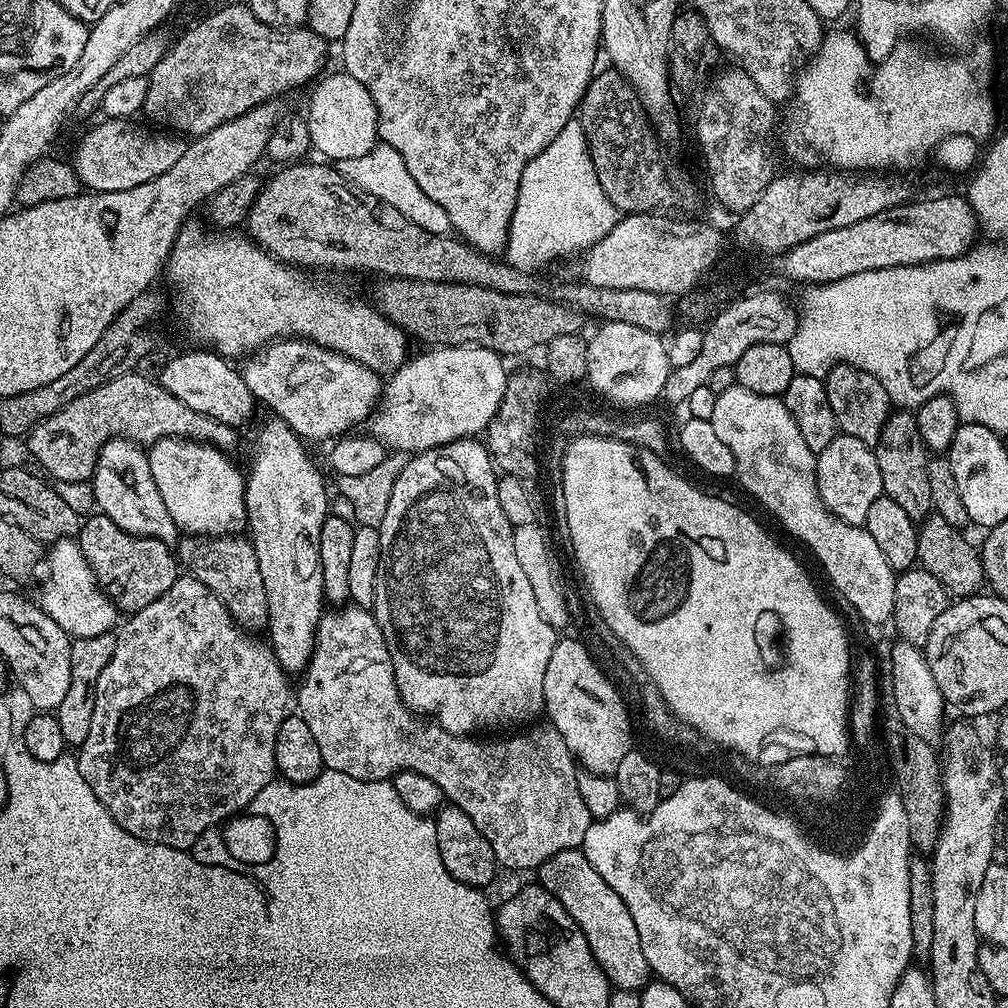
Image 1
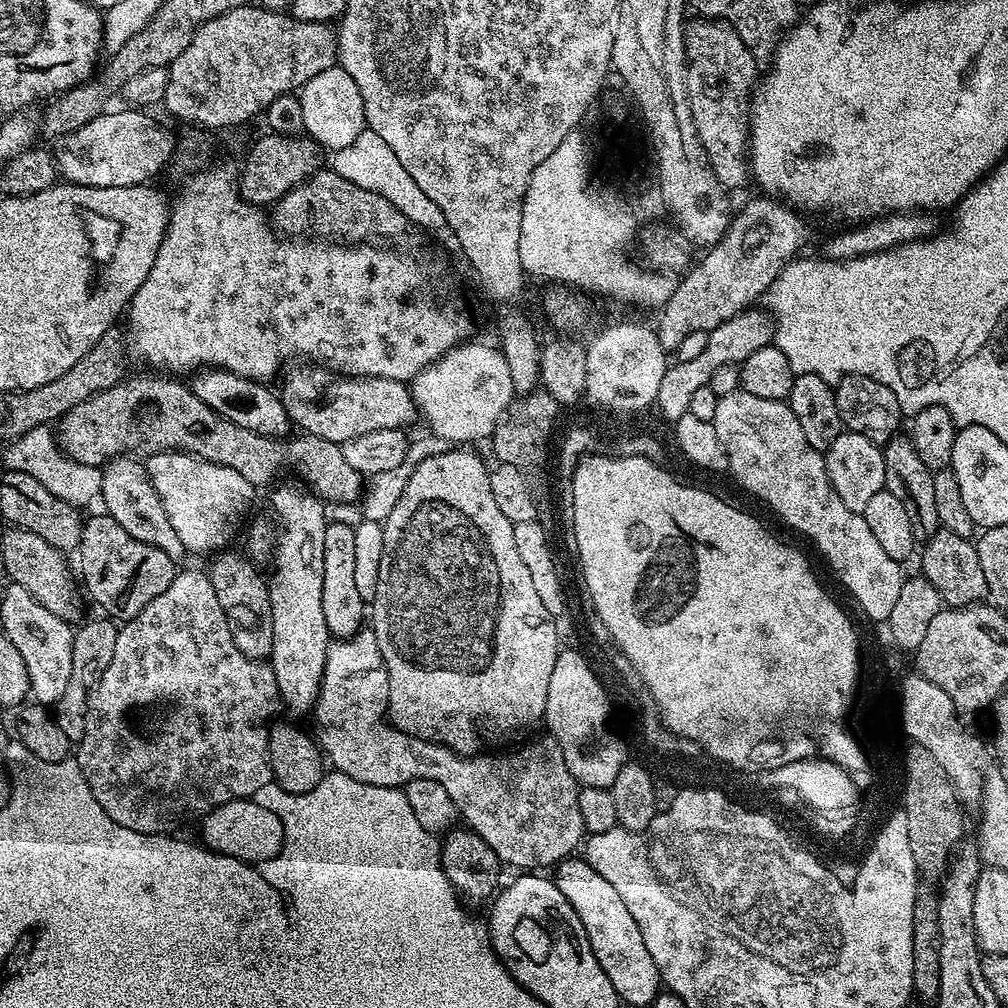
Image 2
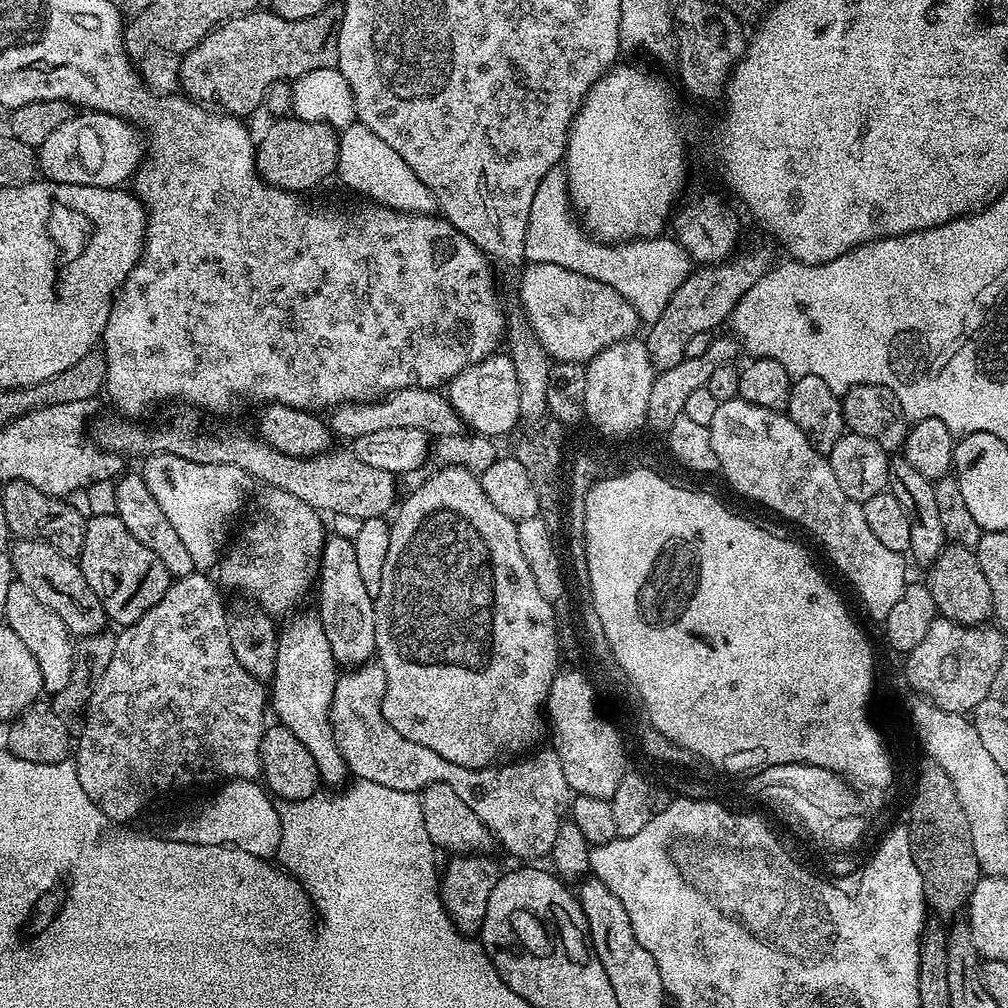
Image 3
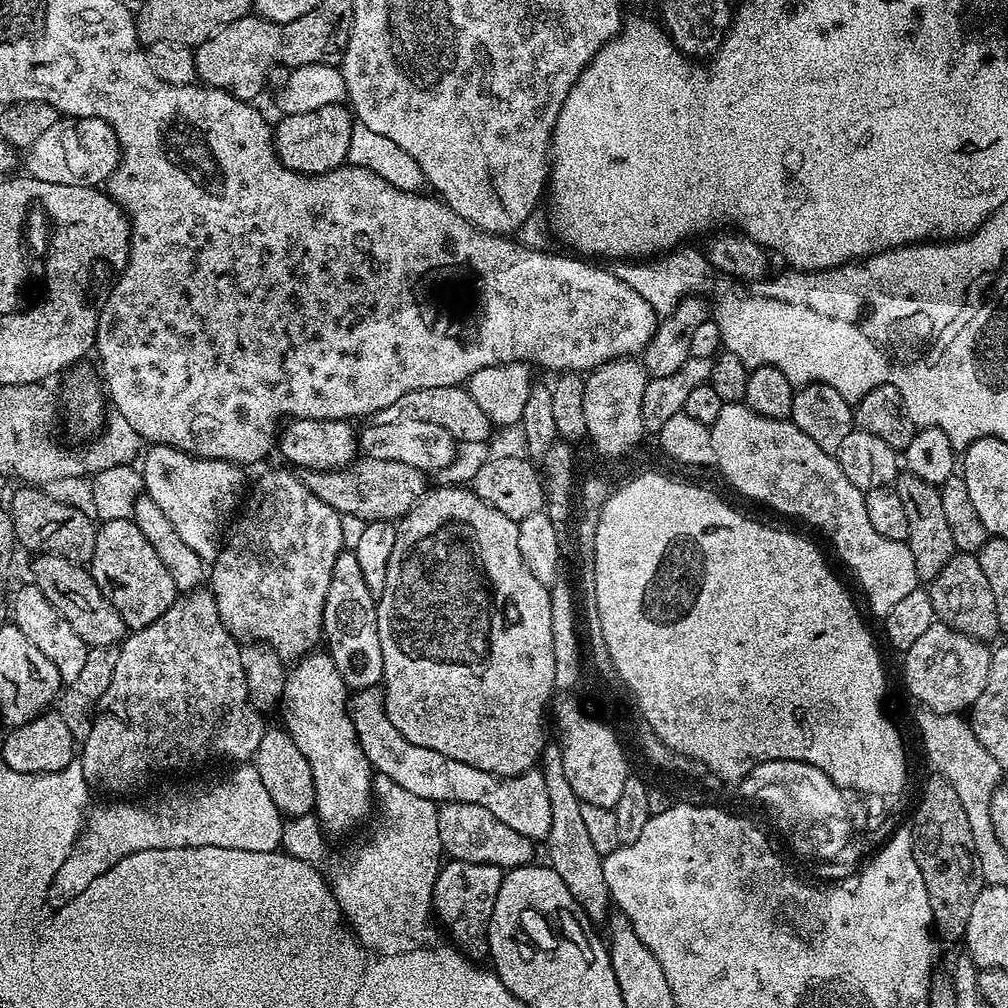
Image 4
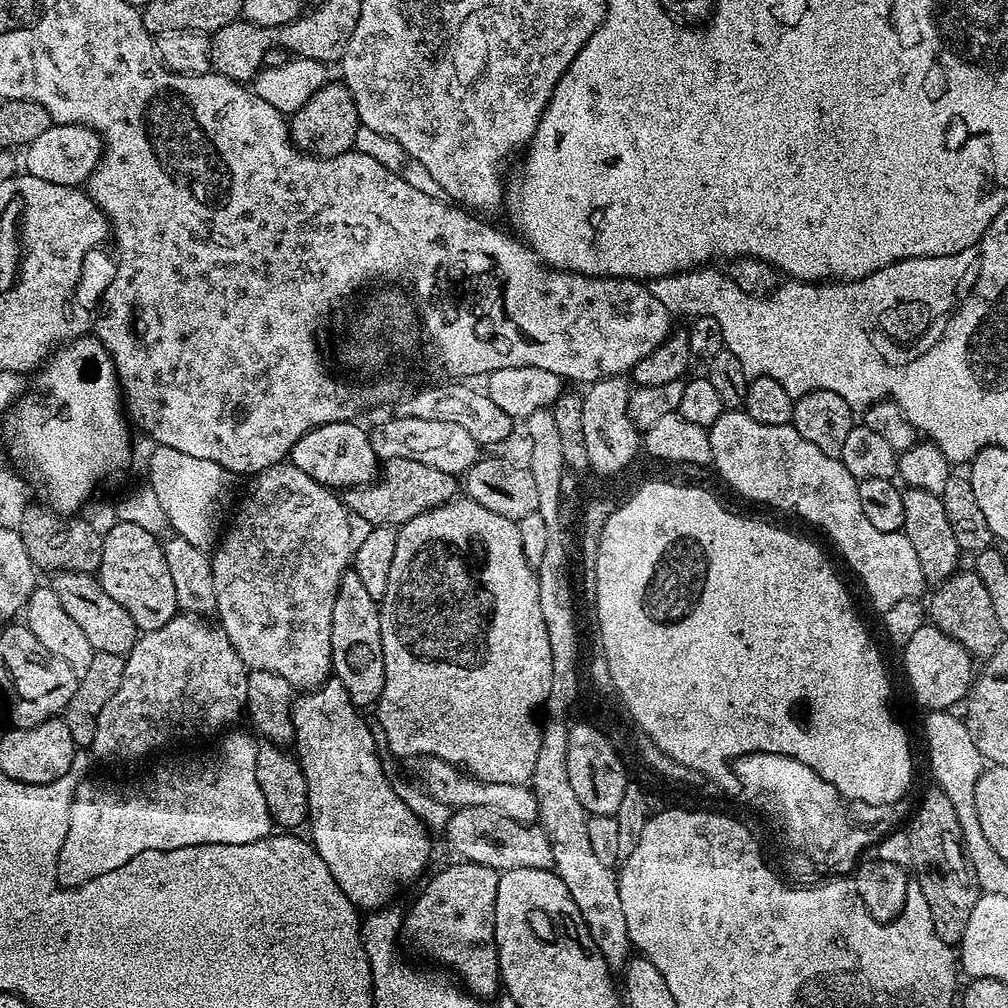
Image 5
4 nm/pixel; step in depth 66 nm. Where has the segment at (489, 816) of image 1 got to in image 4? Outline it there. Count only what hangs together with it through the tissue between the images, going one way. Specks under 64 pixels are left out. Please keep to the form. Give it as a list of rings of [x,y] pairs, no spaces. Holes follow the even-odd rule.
[[[360,690],[351,697],[350,715],[360,748],[369,764],[379,775],[402,786],[402,790],[410,790],[410,794],[418,794],[418,798],[433,802],[474,802],[478,806],[486,806],[498,822],[506,822],[510,830],[516,830],[534,842],[547,837],[550,830],[550,798],[539,767],[529,768],[517,776],[495,776],[446,754],[438,754],[426,746],[414,746],[414,742],[402,738],[400,731],[390,723],[381,697],[372,690]]]

